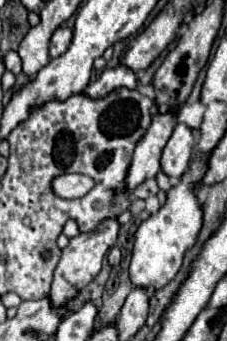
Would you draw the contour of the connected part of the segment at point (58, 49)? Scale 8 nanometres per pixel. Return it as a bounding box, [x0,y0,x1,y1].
[49,27,73,57]

